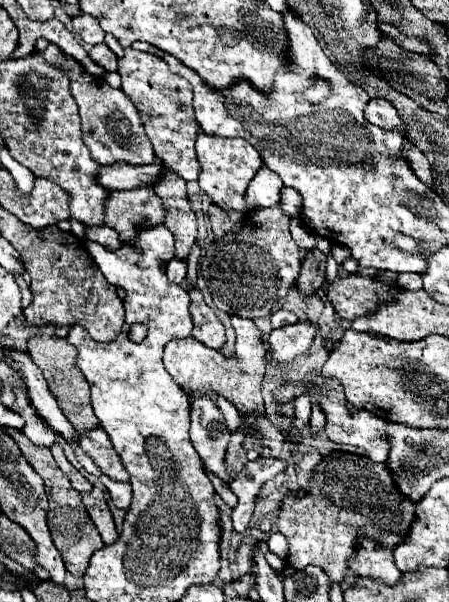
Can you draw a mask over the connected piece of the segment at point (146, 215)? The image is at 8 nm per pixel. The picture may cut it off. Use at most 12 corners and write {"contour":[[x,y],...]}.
{"contour":[[152,188],[112,192],[106,226],[132,244],[138,230],[162,224]]}

